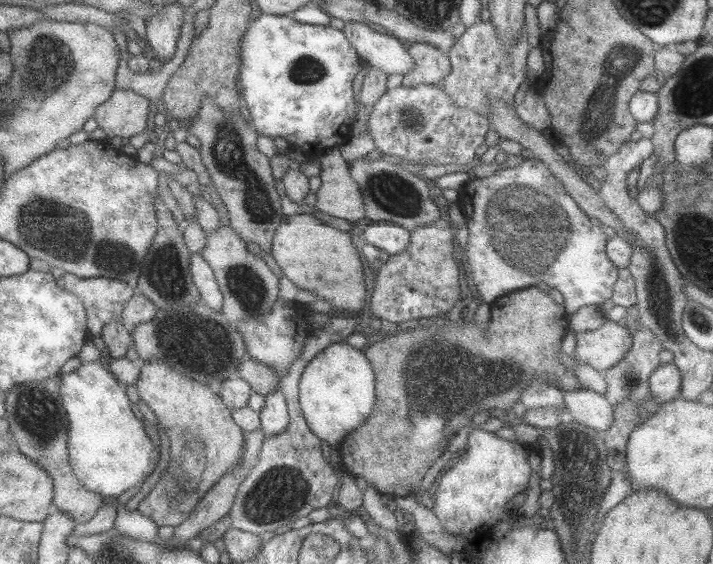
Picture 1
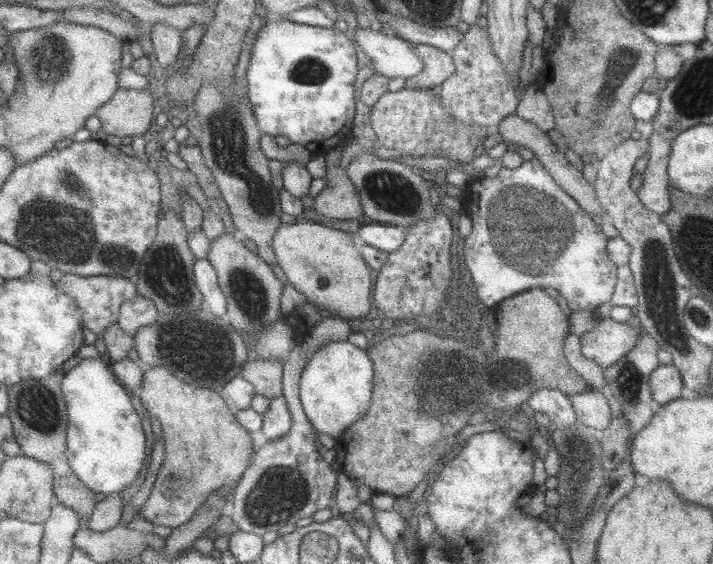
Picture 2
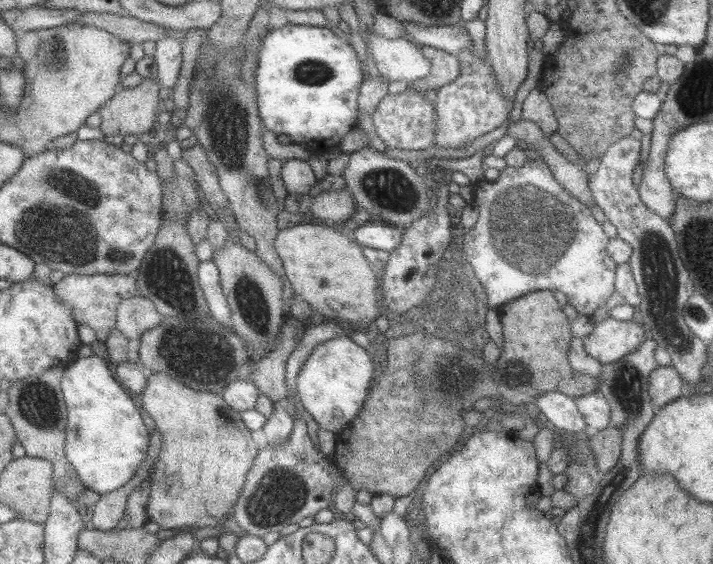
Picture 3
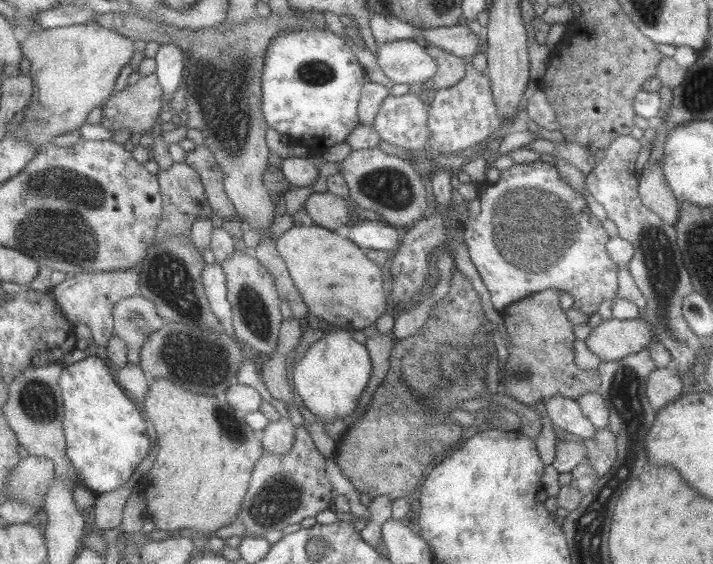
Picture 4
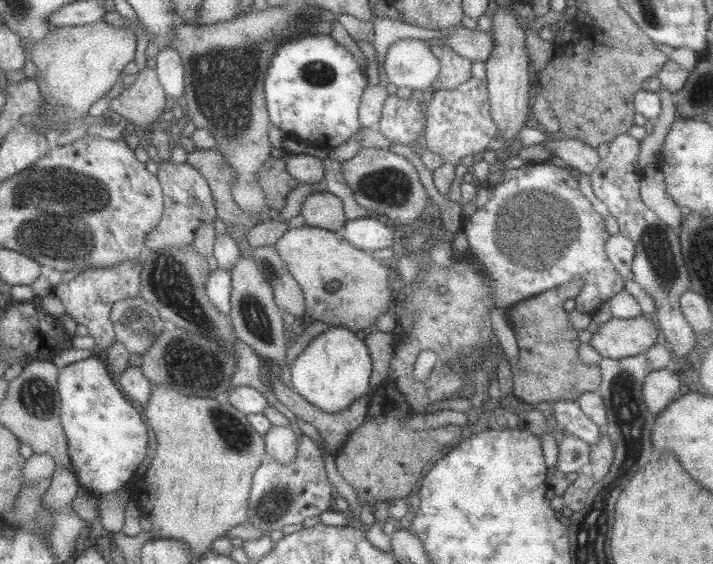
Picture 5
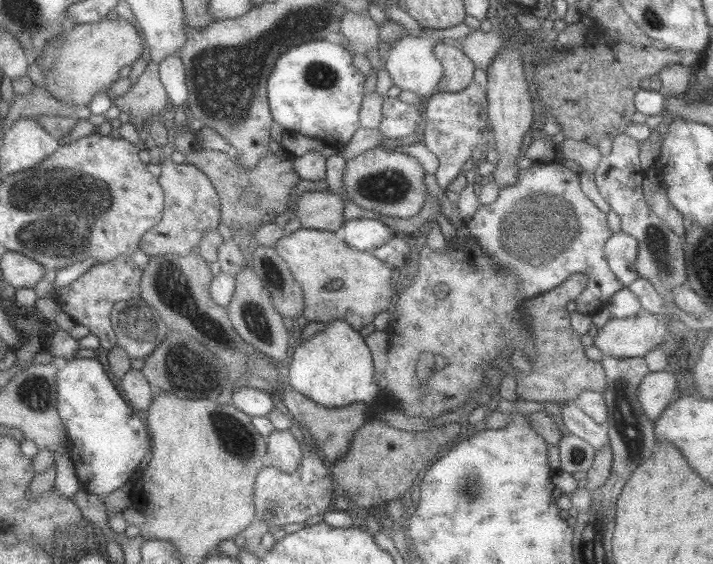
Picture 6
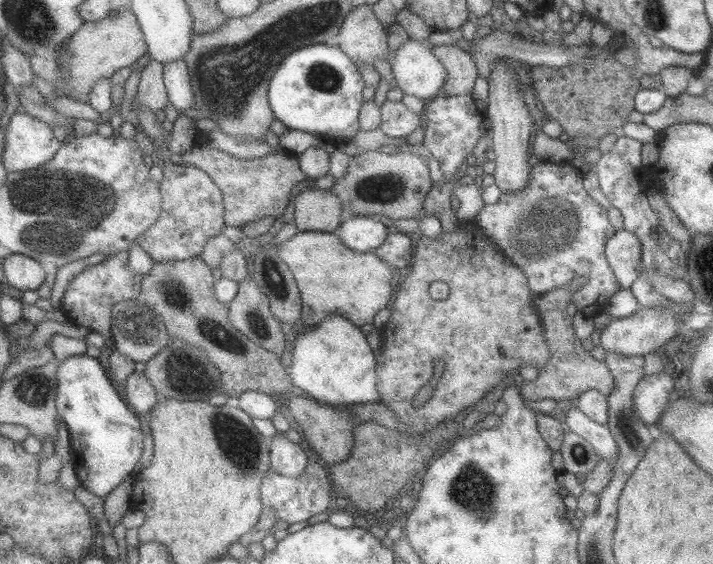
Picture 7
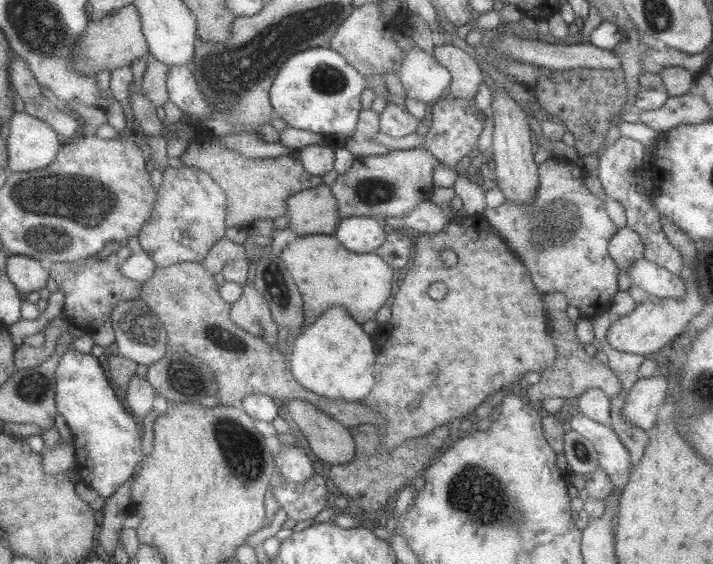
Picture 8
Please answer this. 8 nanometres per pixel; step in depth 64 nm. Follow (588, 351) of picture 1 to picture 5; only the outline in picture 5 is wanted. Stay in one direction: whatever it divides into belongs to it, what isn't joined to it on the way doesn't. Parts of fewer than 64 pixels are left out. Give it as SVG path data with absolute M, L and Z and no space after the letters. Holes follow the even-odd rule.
M649 315L640 316L632 319L623 319L612 317L597 328L592 335L589 344L595 351L600 353L603 358L619 360L624 357L634 357L648 352L648 349L661 341L660 330L657 321L654 321Z

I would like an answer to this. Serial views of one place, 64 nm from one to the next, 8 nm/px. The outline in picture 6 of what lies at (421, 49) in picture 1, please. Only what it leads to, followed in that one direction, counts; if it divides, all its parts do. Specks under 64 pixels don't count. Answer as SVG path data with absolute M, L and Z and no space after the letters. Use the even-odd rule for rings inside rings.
M438 42L433 51L444 67L444 74L437 84L438 91L460 92L474 80L475 64L460 47Z

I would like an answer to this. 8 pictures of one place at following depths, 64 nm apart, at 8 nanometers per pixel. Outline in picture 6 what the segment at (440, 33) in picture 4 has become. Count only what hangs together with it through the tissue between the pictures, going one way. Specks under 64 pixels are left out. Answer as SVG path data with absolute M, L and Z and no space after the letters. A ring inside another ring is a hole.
M494 29L489 32L472 30L470 34L456 40L456 45L461 51L473 60L477 67L487 71L490 61L500 49L505 47L505 40L500 31Z

